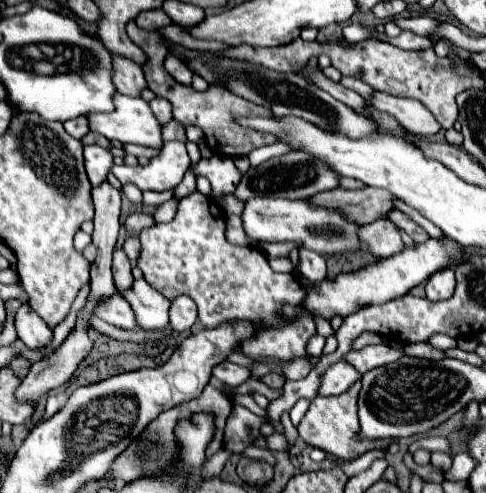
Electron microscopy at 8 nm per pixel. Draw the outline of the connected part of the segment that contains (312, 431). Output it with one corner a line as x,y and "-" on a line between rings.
360,382
352,384
346,392
338,394
338,396
328,396
328,398
320,398
316,396
302,422
298,424
298,434
300,438
314,446
314,448
320,448
324,450
326,454
332,454
336,458
344,458
344,460
354,460
358,456
362,456
364,452
368,450
386,450
390,444
398,442
394,438
386,438
386,440
368,440
368,438
362,438
360,436
360,424
358,424
358,406
356,406
356,400
358,400
358,392
360,392

